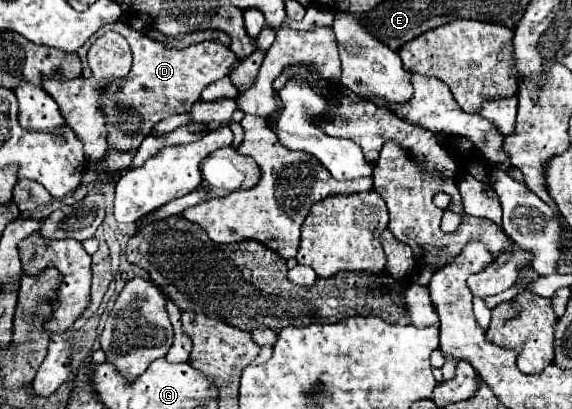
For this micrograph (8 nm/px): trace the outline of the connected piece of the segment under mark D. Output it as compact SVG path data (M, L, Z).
M112 22L102 26L94 38L108 30L120 32L128 40L134 54L134 64L128 76L112 80L100 88L100 110L106 118L108 148L112 150L136 150L160 120L172 114L190 112L192 104L200 100L200 92L208 84L228 76L238 64L236 54L218 42L200 42L184 50L170 50L162 42L150 40L148 36L132 30L126 22Z

